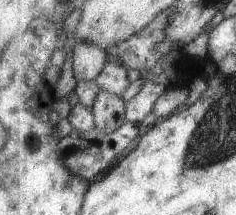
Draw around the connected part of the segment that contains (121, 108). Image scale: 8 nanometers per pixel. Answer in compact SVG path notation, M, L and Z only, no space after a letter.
M102 90L93 104L96 126L103 132L115 132L123 126L126 119L128 103L115 94Z

